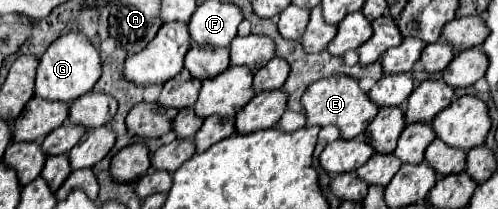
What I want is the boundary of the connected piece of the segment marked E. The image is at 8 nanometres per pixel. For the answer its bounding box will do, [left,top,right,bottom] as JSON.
[302,75,380,139]

